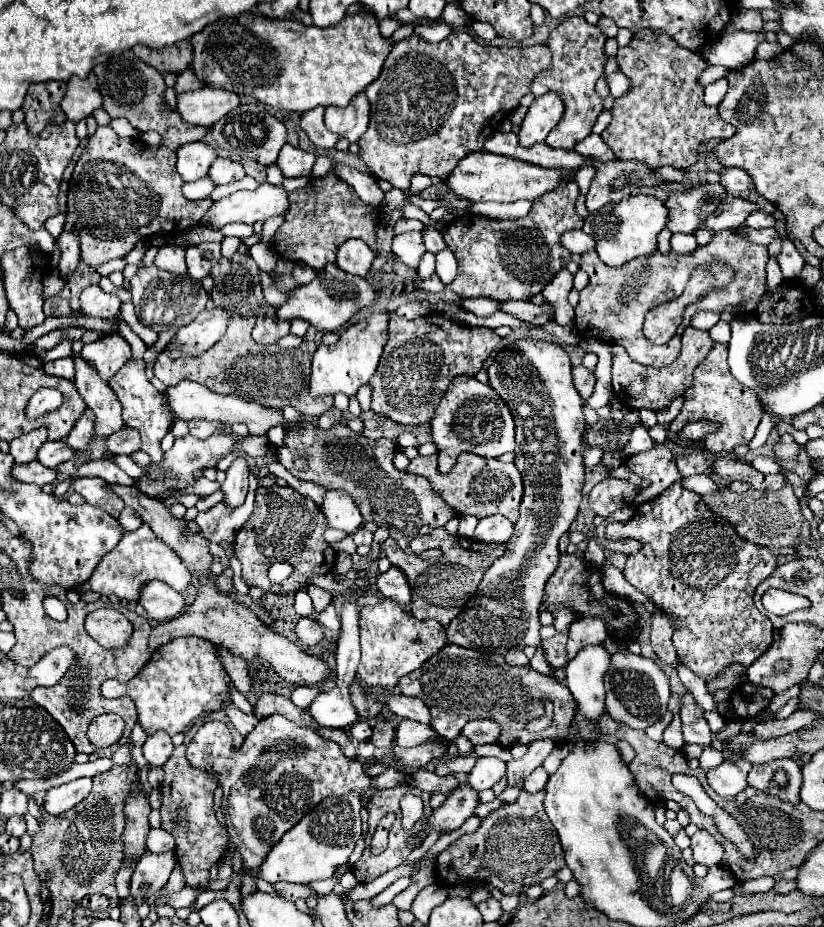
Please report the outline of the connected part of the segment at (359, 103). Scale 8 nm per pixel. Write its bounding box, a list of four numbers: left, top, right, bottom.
[325,94,369,142]

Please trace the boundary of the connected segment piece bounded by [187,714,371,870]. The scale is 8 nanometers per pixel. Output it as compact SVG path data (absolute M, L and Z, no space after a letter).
M271 714L255 726L255 730L245 738L243 746L239 750L231 744L231 734L225 722L205 722L197 734L193 736L191 744L187 746L187 760L195 768L209 770L223 788L223 814L227 818L227 830L233 844L239 848L243 862L247 868L257 870L261 866L265 854L269 852L269 846L285 834L285 830L293 828L295 822L299 822L313 806L317 806L327 796L343 796L349 792L365 794L369 790L371 778L363 772L363 766L359 760L349 760L343 752L343 748L331 740L321 738L317 732L309 728L299 728L297 724L289 722L281 714Z

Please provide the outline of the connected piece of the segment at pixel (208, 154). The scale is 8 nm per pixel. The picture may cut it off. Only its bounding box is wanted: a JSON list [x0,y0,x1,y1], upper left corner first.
[177,142,217,182]

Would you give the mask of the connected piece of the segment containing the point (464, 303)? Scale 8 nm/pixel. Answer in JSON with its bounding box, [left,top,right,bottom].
[459,298,499,316]

